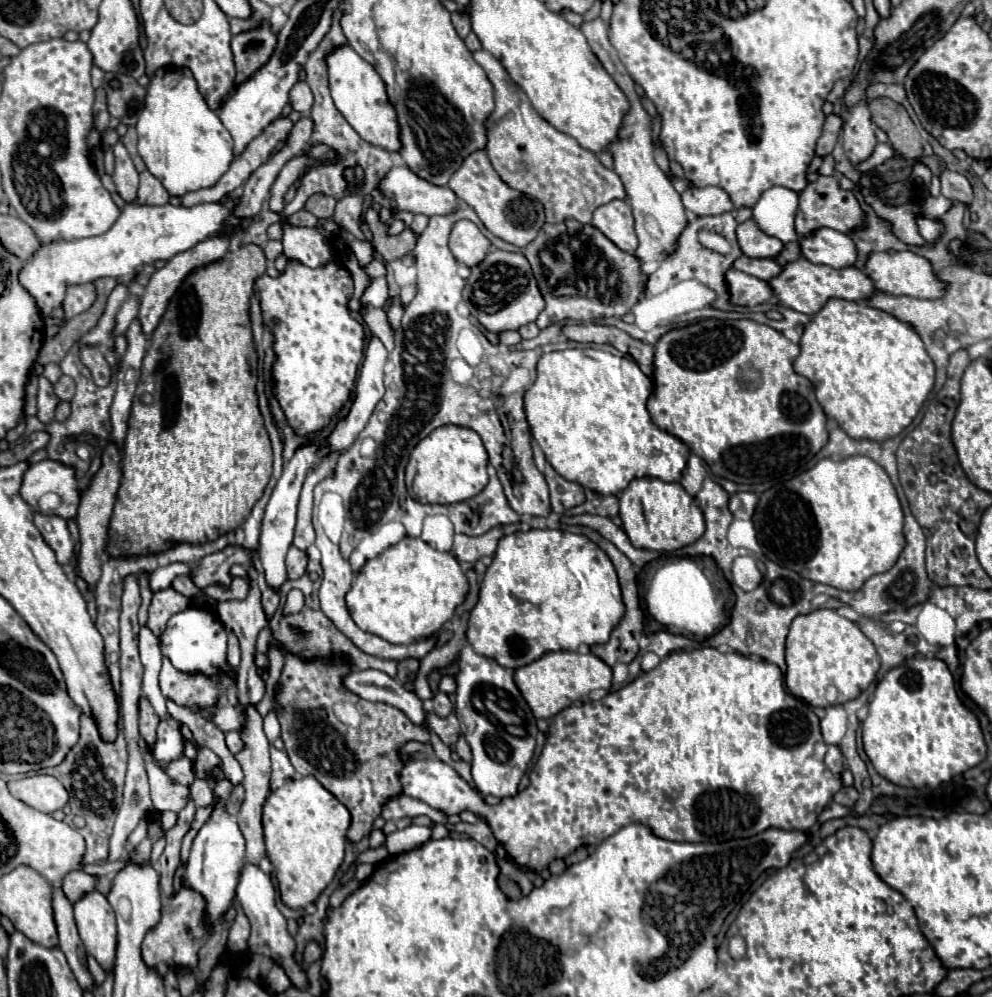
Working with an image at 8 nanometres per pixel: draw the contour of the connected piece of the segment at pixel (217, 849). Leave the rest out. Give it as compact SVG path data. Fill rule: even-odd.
M215 768L207 776L207 780L213 784L217 804L191 846L189 862L185 868L185 880L189 888L195 888L195 892L199 892L207 900L207 920L211 920L213 924L215 920L223 918L223 914L233 906L235 884L239 884L239 868L243 868L245 864L245 840L237 822L225 812L225 800L229 798L233 784L223 776L221 768Z

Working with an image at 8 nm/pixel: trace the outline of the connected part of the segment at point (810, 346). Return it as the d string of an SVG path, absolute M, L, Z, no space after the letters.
M833 298L829 300L813 318L811 322L805 326L805 332L799 340L799 346L801 346L801 354L799 358L793 362L793 368L797 374L805 376L811 384L813 384L813 390L815 390L815 396L817 396L817 402L821 404L821 408L825 410L825 414L829 418L833 418L845 432L847 436L851 436L853 440L889 440L893 436L897 436L901 430L905 430L913 418L919 414L923 402L927 400L931 388L933 388L933 382L935 382L935 364L933 360L927 356L925 348L923 348L923 342L919 340L919 336L913 332L913 328L905 322L899 322L897 318L893 318L891 314L887 312L881 312L877 308L871 308L867 304L861 304L861 302L849 302L849 300L839 300L839 298Z

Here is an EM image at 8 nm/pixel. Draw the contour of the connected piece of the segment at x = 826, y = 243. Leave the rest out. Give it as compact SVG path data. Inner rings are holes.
M821 228L809 238L801 238L801 250L813 264L827 264L831 268L847 268L857 260L855 242L837 230Z

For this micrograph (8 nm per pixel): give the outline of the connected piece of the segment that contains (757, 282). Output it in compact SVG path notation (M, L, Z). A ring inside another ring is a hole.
M729 270L725 280L729 284L731 302L739 304L739 306L763 304L773 294L769 282L765 282L761 278L755 278L755 276L749 276L745 272L739 272L739 270Z

